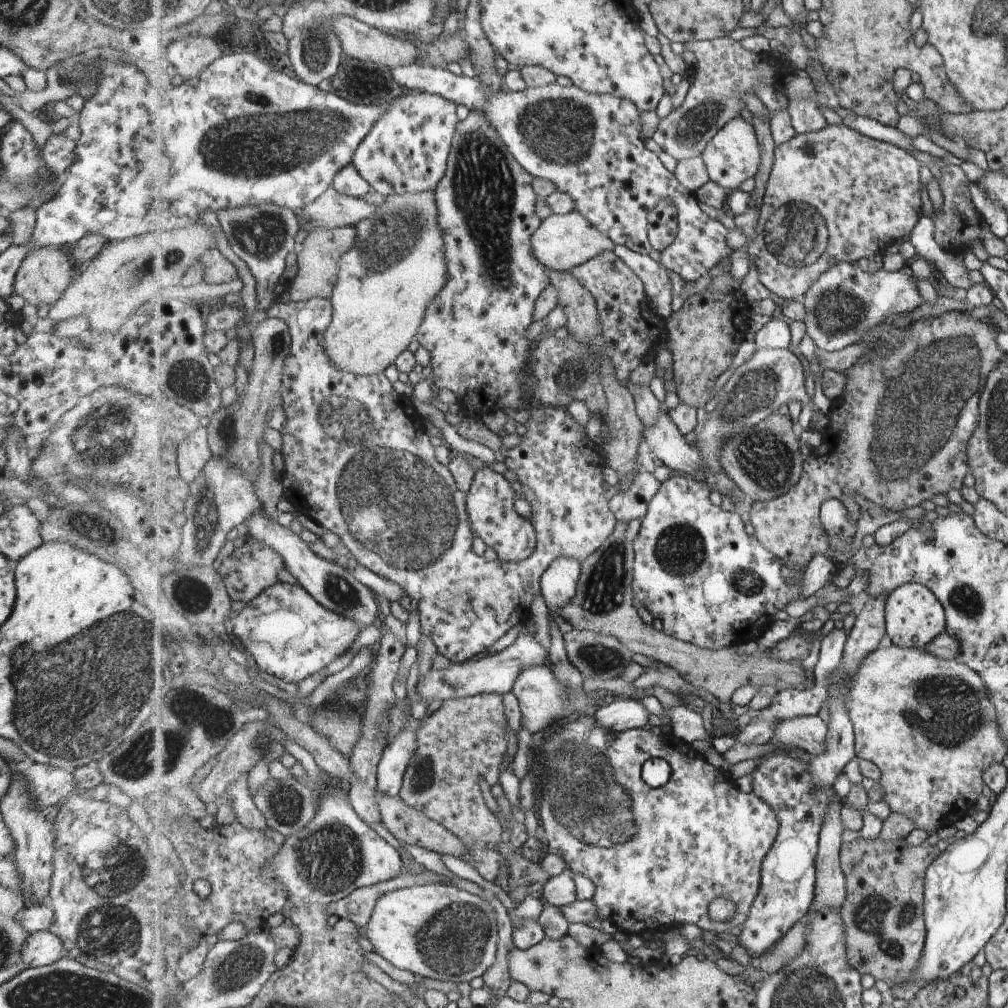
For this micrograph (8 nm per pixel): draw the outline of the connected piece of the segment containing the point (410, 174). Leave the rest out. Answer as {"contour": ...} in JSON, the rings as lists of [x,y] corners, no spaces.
{"contour":[[[412,90],[406,96],[397,97],[390,103],[389,110],[382,115],[371,132],[364,138],[354,154],[352,163],[361,176],[371,184],[373,190],[391,197],[435,191],[448,172],[449,155],[460,124],[457,104],[441,95]]]}

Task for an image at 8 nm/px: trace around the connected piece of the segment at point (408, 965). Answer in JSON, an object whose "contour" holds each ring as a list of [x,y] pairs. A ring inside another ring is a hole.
{"contour":[[[443,883],[414,886],[387,893],[386,895],[383,895],[376,904],[373,916],[366,927],[367,938],[370,940],[371,944],[373,944],[374,951],[377,952],[377,954],[385,958],[385,960],[389,961],[394,966],[401,969],[407,969],[414,974],[426,976],[435,980],[450,980],[455,983],[469,983],[471,980],[473,980],[473,978],[477,978],[477,976],[483,978],[486,970],[490,966],[493,966],[493,963],[496,961],[496,954],[498,951],[500,938],[497,938],[498,920],[495,920],[496,912],[493,911],[493,920],[491,920],[491,916],[487,916],[487,912],[483,910],[483,906],[481,906],[481,904],[479,904],[475,898],[477,898],[477,895],[473,895],[471,892],[456,888],[452,885],[444,885]]]}

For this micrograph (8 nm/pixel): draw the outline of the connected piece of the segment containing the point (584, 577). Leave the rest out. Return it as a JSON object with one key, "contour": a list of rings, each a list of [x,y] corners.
{"contour":[[[618,522],[614,533],[605,544],[584,562],[580,572],[576,593],[560,608],[560,620],[572,630],[593,631],[597,634],[618,638],[634,653],[647,656],[675,667],[694,687],[710,692],[722,704],[730,703],[731,696],[741,686],[775,684],[777,691],[787,688],[809,690],[809,675],[801,661],[782,661],[769,652],[739,657],[735,647],[720,651],[704,649],[676,639],[664,630],[659,632],[653,625],[647,626],[639,612],[632,589],[636,550],[634,541],[627,540],[629,524]]]}

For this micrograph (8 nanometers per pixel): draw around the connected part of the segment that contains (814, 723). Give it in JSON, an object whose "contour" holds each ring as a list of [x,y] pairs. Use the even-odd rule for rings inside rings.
{"contour":[[[819,716],[795,717],[777,725],[774,742],[787,747],[800,748],[813,757],[826,750],[828,724]]]}

